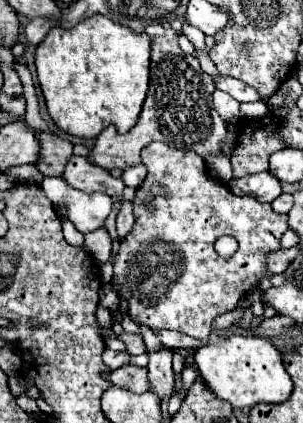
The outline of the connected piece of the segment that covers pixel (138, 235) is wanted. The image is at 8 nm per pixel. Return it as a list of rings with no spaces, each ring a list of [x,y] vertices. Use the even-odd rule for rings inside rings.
[[[151,142],[141,150],[141,160],[147,166],[147,178],[133,198],[135,226],[121,240],[119,254],[115,258],[115,280],[121,286],[121,292],[129,300],[129,316],[141,324],[147,324],[153,330],[169,328],[183,332],[187,336],[207,340],[211,334],[211,324],[217,316],[237,308],[239,298],[245,296],[253,284],[259,282],[265,270],[265,252],[281,248],[279,240],[287,226],[287,214],[275,214],[271,204],[257,202],[249,196],[233,194],[227,184],[211,178],[207,164],[201,156],[187,150],[169,148],[163,142]],[[153,184],[163,184],[167,196],[153,198],[153,212],[147,208],[147,196]],[[229,234],[239,242],[239,250],[231,258],[221,258],[213,244],[219,236]]]

